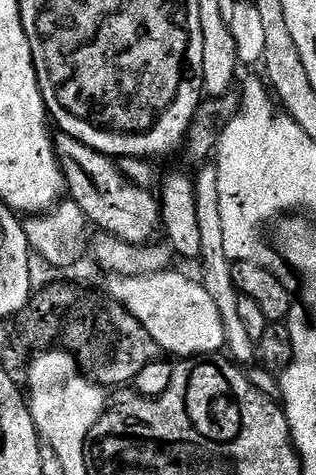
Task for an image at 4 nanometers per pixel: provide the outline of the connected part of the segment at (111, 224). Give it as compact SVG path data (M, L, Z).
M68 133L55 137L55 152L63 167L63 180L70 200L81 207L94 228L96 225L106 236L130 245L146 245L154 242L158 233L160 236L163 224L160 198L152 190L137 187L125 179L112 158L73 139Z

